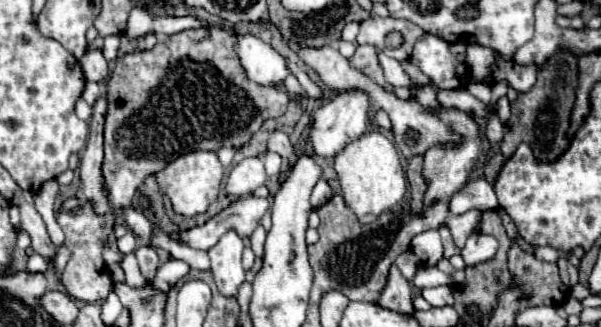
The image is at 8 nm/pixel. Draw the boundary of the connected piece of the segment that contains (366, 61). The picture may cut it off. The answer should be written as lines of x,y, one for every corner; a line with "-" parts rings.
365,44
365,46
357,46
357,52
355,56
351,58
351,64
359,70
363,70
367,76
371,76
377,84
381,84
385,90
391,90
395,92
399,98
409,98
407,90
405,88
393,88
387,80
385,80
385,74
383,74
383,68
379,64
379,56
377,56
377,48
371,46
371,44

